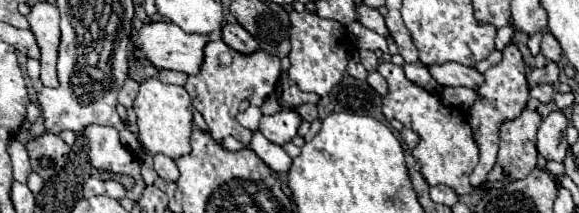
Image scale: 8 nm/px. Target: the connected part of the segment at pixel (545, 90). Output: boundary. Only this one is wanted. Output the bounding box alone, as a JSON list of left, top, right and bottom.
[531,84,555,104]

